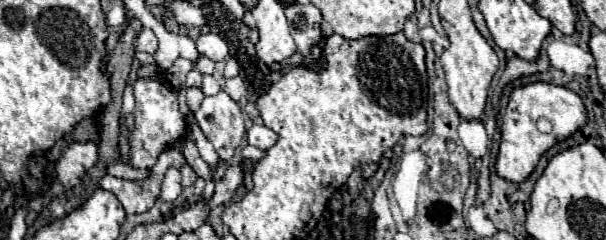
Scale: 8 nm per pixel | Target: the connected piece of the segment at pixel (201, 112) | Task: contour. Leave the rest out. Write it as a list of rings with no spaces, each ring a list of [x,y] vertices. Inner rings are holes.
[[[219,90],[215,96],[205,96],[195,112],[195,120],[215,146],[219,158],[229,162],[245,136],[245,120],[239,104],[225,90]]]

